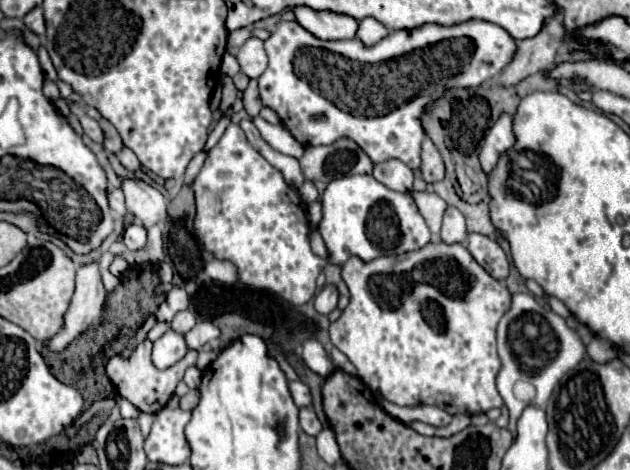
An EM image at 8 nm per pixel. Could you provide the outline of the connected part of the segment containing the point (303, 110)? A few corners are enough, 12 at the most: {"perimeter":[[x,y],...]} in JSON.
{"perimeter":[[278,22],[260,100],[302,146],[420,170],[422,108],[512,62],[492,22],[372,48]]}

